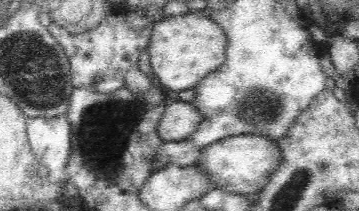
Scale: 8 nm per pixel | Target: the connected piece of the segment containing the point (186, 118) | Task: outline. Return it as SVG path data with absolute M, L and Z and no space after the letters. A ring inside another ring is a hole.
M192 102L167 104L157 128L157 135L163 142L181 142L194 134L201 120L201 114Z

